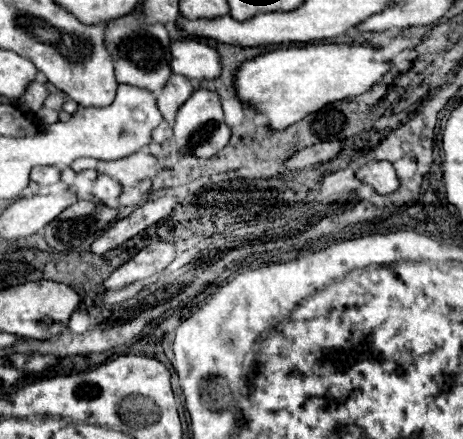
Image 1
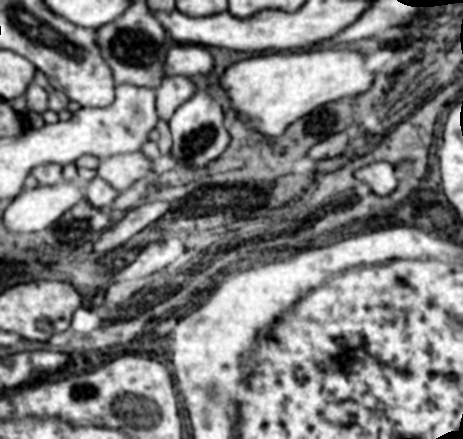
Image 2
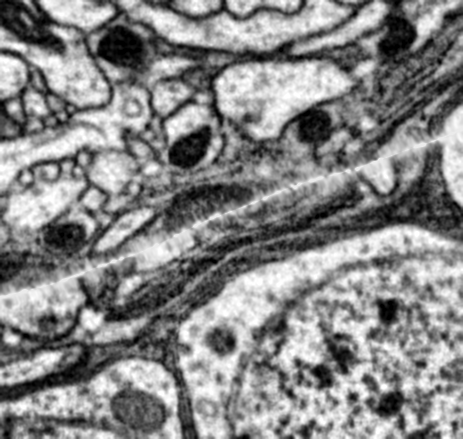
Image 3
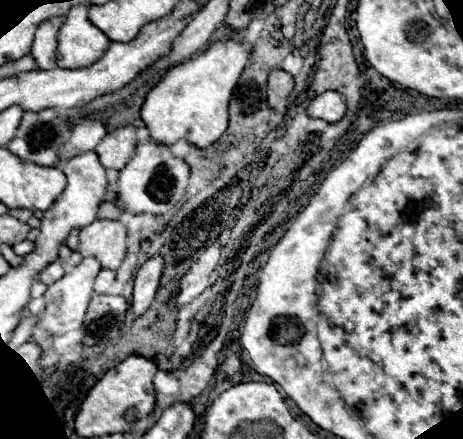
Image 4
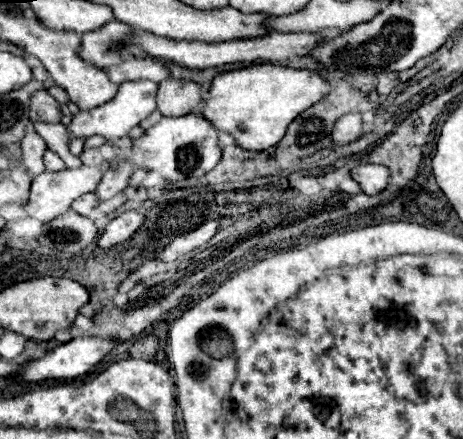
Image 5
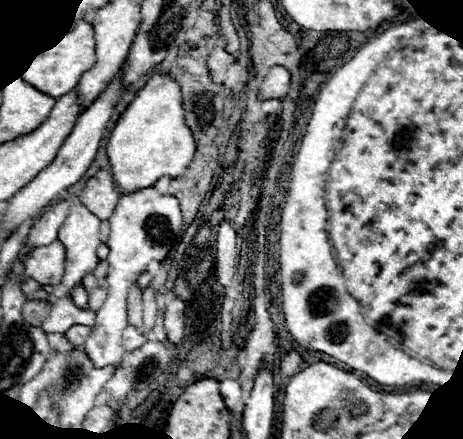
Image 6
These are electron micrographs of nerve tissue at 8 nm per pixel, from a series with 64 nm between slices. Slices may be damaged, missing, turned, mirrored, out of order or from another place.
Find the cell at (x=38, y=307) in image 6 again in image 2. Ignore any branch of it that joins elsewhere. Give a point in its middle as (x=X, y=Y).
(x=37, y=99)

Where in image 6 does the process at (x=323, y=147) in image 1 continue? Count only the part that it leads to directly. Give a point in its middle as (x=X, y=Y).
(x=218, y=62)

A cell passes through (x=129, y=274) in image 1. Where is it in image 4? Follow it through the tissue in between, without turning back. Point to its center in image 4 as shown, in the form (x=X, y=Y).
(x=195, y=283)

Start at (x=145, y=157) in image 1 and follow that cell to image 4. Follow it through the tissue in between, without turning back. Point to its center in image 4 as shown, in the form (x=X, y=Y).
(x=106, y=239)

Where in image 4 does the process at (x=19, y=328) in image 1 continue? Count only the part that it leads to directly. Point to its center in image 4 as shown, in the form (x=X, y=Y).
(x=124, y=397)

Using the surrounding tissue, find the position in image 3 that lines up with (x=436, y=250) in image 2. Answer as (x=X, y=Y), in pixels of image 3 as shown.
(x=440, y=249)

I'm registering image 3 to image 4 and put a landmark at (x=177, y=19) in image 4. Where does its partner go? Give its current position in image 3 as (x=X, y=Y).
(x=292, y=23)

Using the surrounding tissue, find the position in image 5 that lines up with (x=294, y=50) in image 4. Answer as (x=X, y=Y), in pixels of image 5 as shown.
(x=377, y=112)

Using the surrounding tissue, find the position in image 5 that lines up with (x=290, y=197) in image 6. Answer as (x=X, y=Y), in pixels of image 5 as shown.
(x=283, y=255)

